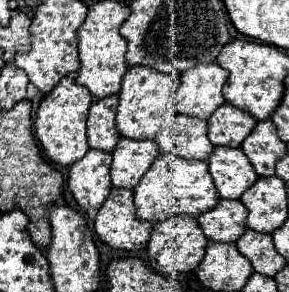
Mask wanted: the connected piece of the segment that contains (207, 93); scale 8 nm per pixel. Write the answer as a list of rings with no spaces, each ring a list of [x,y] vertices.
[[[201,63],[187,69],[181,73],[181,87],[175,93],[177,111],[183,115],[209,119],[211,113],[225,103],[221,93],[225,81],[227,69],[217,63]]]

